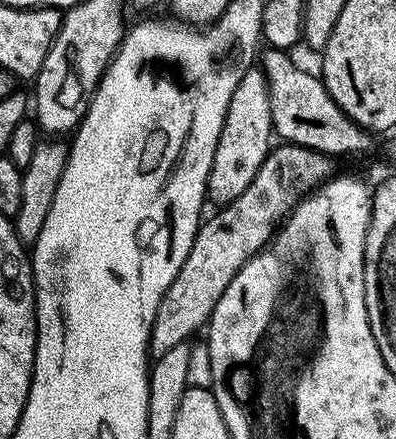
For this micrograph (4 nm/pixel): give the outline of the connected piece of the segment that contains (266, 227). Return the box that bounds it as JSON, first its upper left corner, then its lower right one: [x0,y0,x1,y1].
[150,145,331,357]

